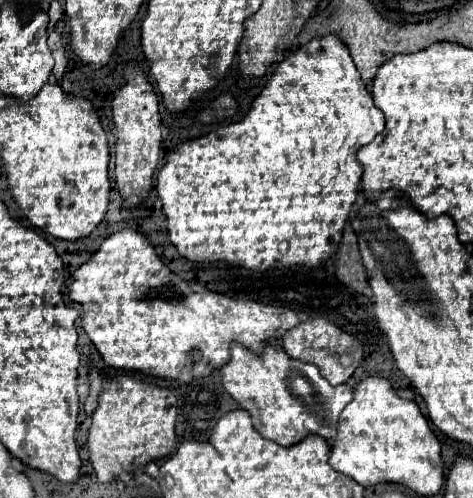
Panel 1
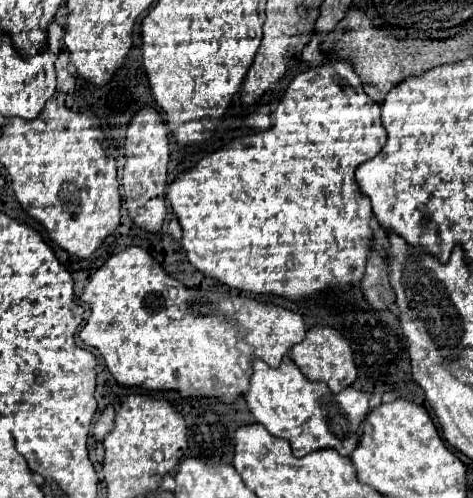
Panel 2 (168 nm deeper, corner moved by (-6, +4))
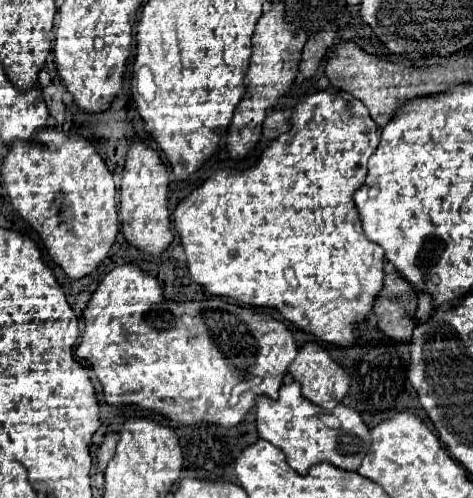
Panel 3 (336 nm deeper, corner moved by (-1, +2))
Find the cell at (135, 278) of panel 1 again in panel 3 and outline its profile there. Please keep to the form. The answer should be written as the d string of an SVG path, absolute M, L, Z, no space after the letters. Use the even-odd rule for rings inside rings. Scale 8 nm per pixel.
M126 263L126 265L118 265L116 269L112 269L110 273L106 273L104 279L100 281L100 285L96 287L96 291L92 293L92 297L90 297L86 309L84 309L84 335L82 335L80 345L76 347L76 355L80 359L88 361L94 367L96 377L100 379L100 383L104 387L104 399L110 405L138 405L138 407L144 407L144 409L158 411L158 413L166 415L168 419L178 421L182 425L218 423L222 427L234 427L234 425L238 425L244 419L244 415L248 413L248 409L254 405L254 397L256 395L268 395L272 399L278 397L278 387L282 383L282 377L288 371L290 361L298 353L298 347L296 347L294 337L292 337L292 331L282 321L270 317L268 313L264 313L266 317L260 317L256 313L262 313L262 311L254 311L250 307L240 307L240 305L228 303L228 301L218 299L218 297L204 299L204 301L190 301L188 305L168 305L168 301L162 295L160 283L152 275L144 273L138 265Z

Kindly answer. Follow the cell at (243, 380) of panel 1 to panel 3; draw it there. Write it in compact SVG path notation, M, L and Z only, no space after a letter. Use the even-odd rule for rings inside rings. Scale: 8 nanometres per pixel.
M296 381L284 383L280 387L278 399L262 397L262 395L256 399L258 437L276 445L286 455L288 465L294 471L298 471L300 475L306 475L312 465L322 463L322 461L328 461L346 471L356 471L362 457L366 455L366 447L370 447L368 427L364 425L358 411L354 411L342 403L338 403L336 409L332 411L332 415L336 415L340 421L338 429L326 427L320 419L322 413L324 411L318 405L314 405L302 397L300 383L296 383Z

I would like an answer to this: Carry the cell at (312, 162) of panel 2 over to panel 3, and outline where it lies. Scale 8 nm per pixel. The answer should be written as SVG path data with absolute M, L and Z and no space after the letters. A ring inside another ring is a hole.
M334 87L302 95L298 99L298 103L292 107L290 131L282 133L268 147L264 147L250 169L240 169L240 171L238 169L218 169L198 189L194 189L188 197L184 197L176 205L176 209L174 209L174 227L176 227L176 233L180 235L180 241L182 241L184 251L186 251L190 277L196 283L204 285L212 295L232 297L232 299L240 301L242 305L250 305L250 307L274 307L274 309L278 309L282 313L284 319L288 319L290 323L294 323L302 331L314 333L322 341L336 343L336 345L342 345L342 347L352 345L356 341L354 327L356 327L358 321L366 319L368 311L372 309L374 297L382 289L382 277L384 277L384 253L382 253L378 243L372 243L366 237L366 233L362 229L362 223L358 221L356 205L352 201L354 189L358 189L358 185L362 185L362 181L366 177L366 171L368 171L366 163L368 163L370 155L374 153L374 149L378 147L378 141L380 141L378 125L372 121L370 113L362 105L362 101L358 101L354 97L348 97L344 101L342 93L338 89L334 89Z

